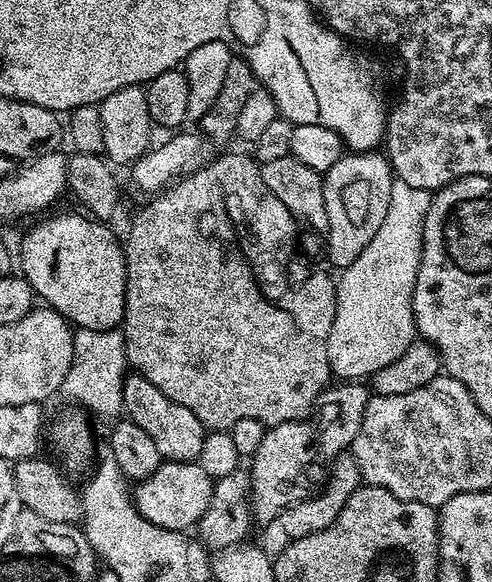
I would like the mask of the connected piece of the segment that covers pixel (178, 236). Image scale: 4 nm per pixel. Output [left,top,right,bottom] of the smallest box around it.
[121,171,333,431]

